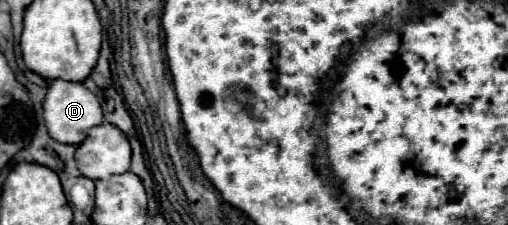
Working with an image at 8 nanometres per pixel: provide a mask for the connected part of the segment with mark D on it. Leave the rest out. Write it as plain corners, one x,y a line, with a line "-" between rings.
63,79
51,81
47,97
43,101
43,117
49,135
59,143
71,143
71,145
79,145
87,137
87,131
91,127
103,123
99,99
83,83
71,83

